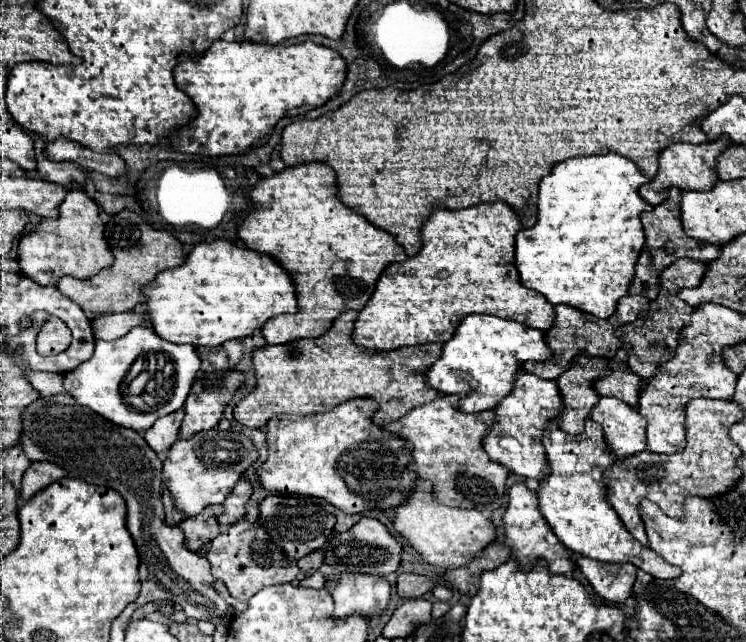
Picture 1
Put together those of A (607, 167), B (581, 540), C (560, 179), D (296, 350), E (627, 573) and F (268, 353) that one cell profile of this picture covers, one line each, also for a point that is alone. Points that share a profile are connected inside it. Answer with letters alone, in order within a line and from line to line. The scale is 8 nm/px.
A C
B
D F
E

